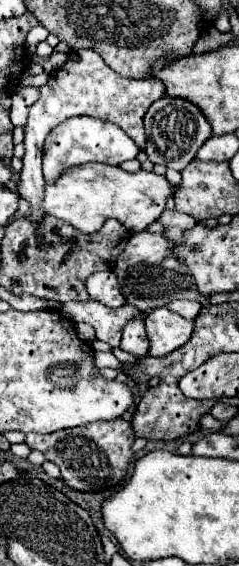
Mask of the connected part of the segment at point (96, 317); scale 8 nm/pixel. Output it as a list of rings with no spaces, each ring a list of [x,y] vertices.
[[[93,299],[89,301],[67,301],[61,305],[61,313],[65,317],[69,317],[69,321],[73,323],[89,323],[95,333],[97,339],[109,343],[111,347],[119,347],[121,341],[121,329],[123,325],[141,315],[133,305],[123,305],[119,309],[109,309]]]

